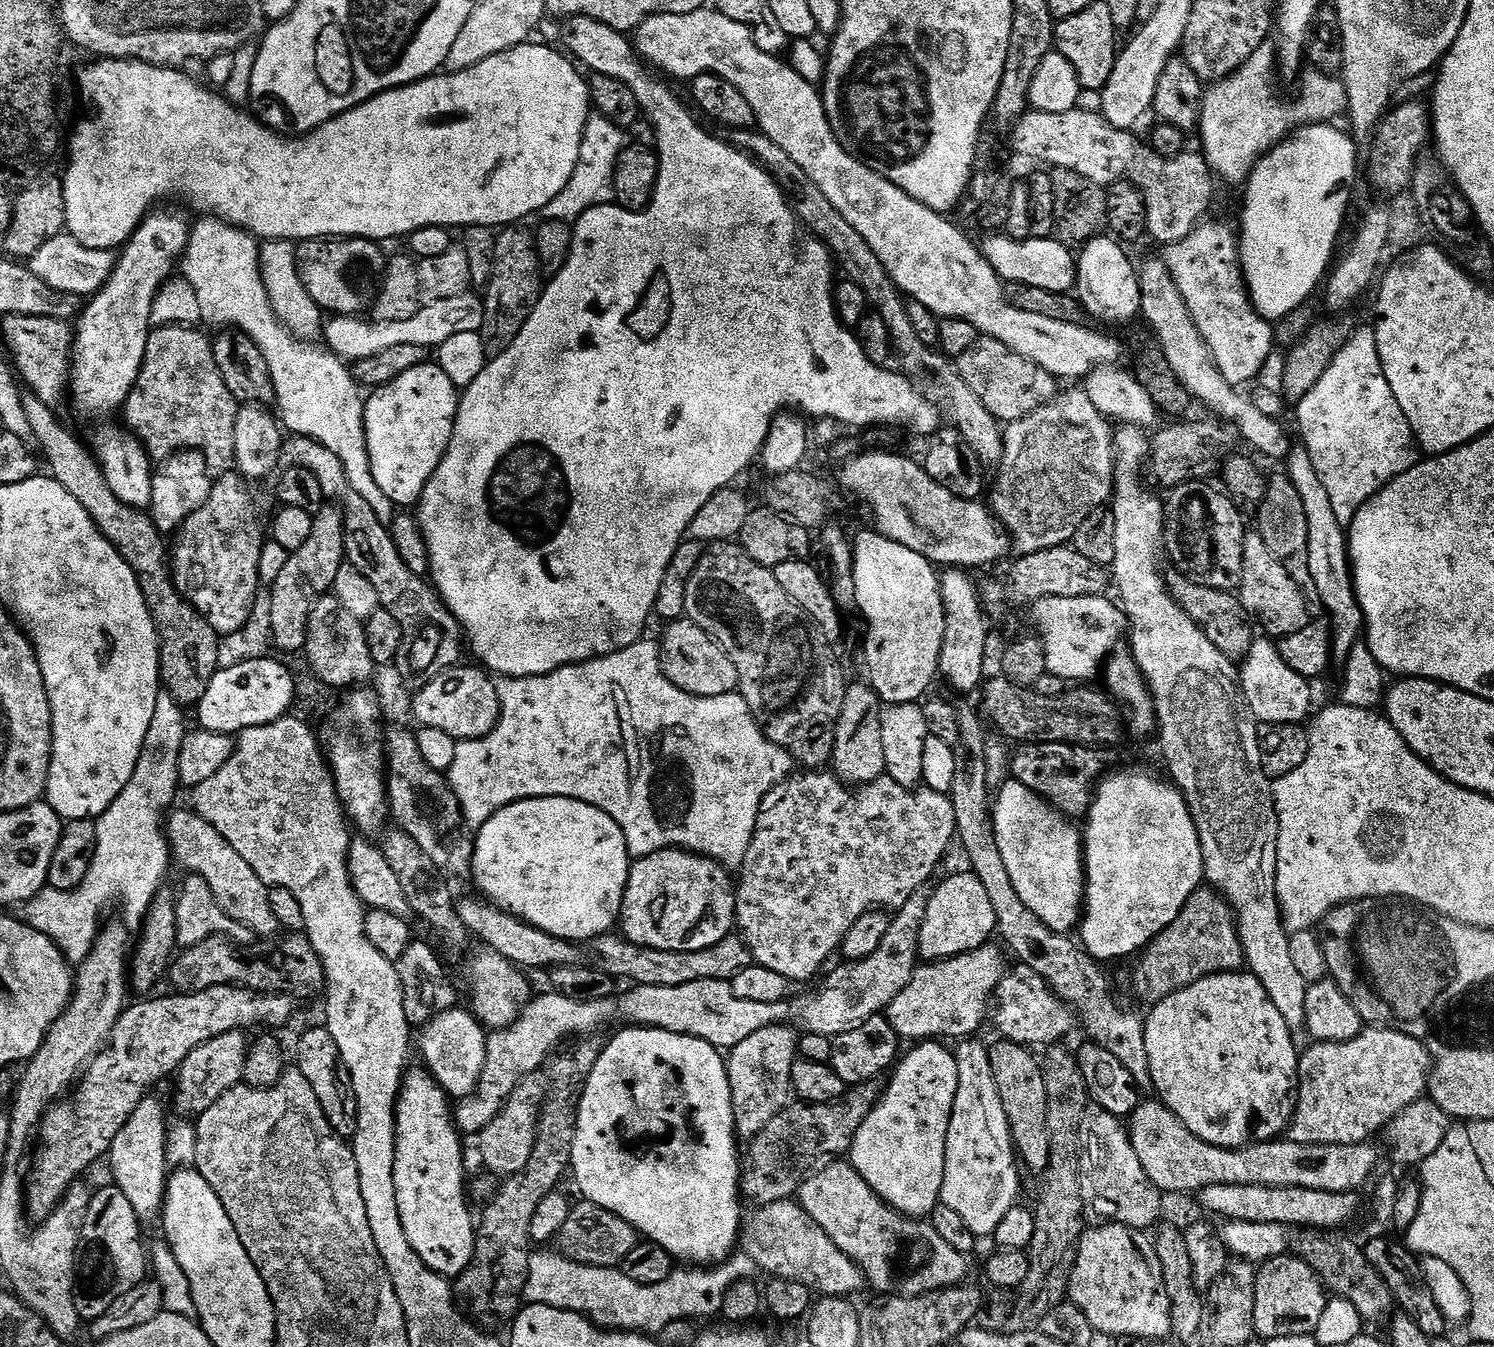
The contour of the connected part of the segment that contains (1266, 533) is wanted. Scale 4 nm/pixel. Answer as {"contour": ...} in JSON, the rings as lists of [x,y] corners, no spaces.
{"contour":[[[1280,474],[1268,480],[1268,489],[1258,509],[1258,515],[1260,517],[1257,518],[1255,527],[1259,531],[1262,542],[1266,542],[1266,546],[1270,546],[1270,550],[1274,553],[1274,558],[1278,558],[1282,566],[1286,566],[1286,574],[1290,574],[1290,578],[1298,582],[1298,590],[1302,590],[1309,609],[1319,609],[1321,603],[1318,589],[1310,578],[1309,551],[1307,550],[1309,527],[1306,524],[1305,507],[1302,504],[1301,495],[1298,494],[1298,490],[1292,485],[1287,475]]]}

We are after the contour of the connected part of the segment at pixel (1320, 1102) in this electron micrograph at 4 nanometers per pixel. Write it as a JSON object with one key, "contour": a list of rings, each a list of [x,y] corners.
{"contour":[[[1371,1026],[1365,1027],[1364,1031],[1358,1034],[1358,1038],[1353,1040],[1325,1040],[1309,1043],[1309,1048],[1305,1052],[1303,1049],[1300,1056],[1300,1083],[1296,1093],[1296,1113],[1292,1116],[1291,1124],[1288,1125],[1287,1139],[1310,1146],[1318,1146],[1319,1144],[1363,1144],[1371,1141],[1375,1132],[1376,1135],[1383,1133],[1384,1129],[1388,1127],[1388,1123],[1398,1114],[1402,1114],[1402,1110],[1406,1110],[1406,1106],[1410,1106],[1427,1093],[1428,1078],[1432,1075],[1433,1059],[1426,1044],[1424,1048],[1424,1043],[1423,1039],[1414,1036],[1407,1036],[1389,1028],[1373,1028]]]}

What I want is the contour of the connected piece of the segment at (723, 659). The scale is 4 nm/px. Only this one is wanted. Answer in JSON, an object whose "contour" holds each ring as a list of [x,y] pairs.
{"contour":[[[681,618],[667,625],[664,637],[659,637],[660,665],[670,682],[678,686],[686,694],[694,694],[702,698],[714,698],[722,694],[730,694],[739,689],[738,669],[730,662],[730,654],[722,650],[708,637],[706,630],[699,628],[694,621]]]}

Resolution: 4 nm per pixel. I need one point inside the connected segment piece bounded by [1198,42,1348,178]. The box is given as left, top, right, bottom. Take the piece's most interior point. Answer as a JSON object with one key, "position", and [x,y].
{"position":[1242,119]}

